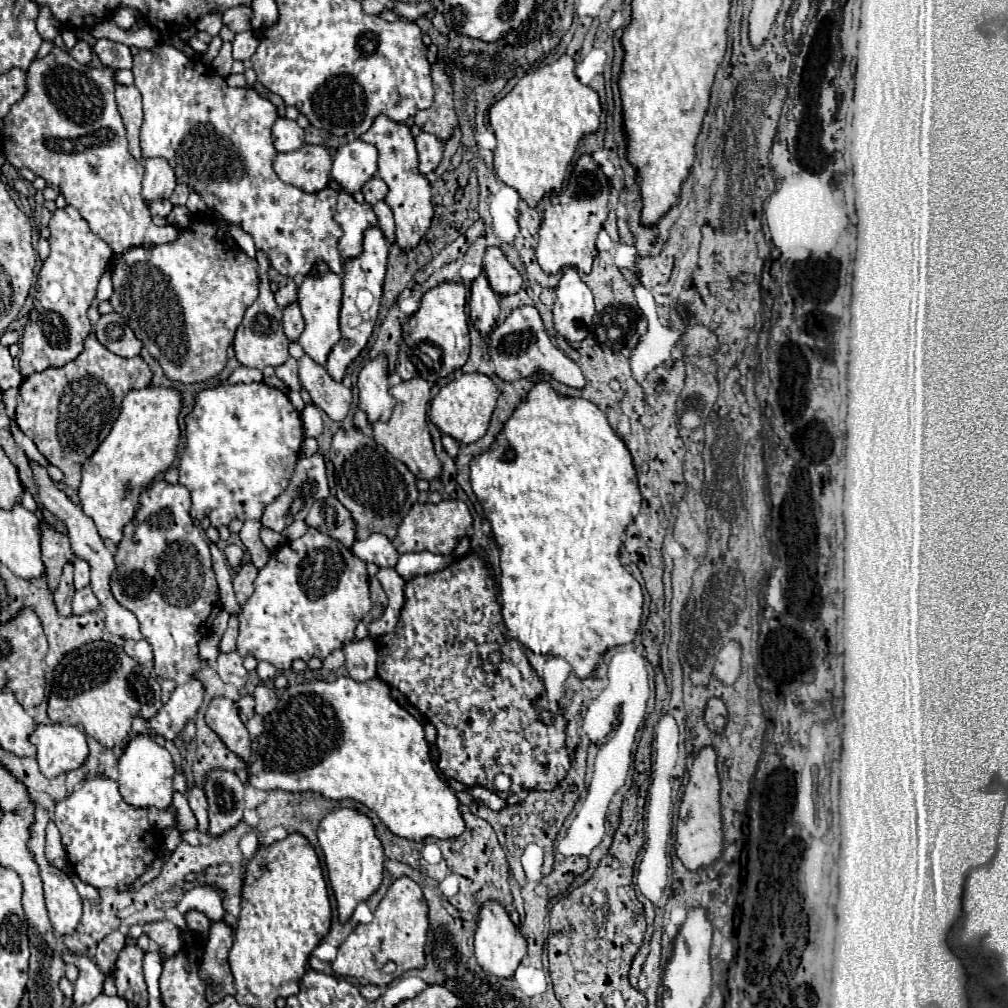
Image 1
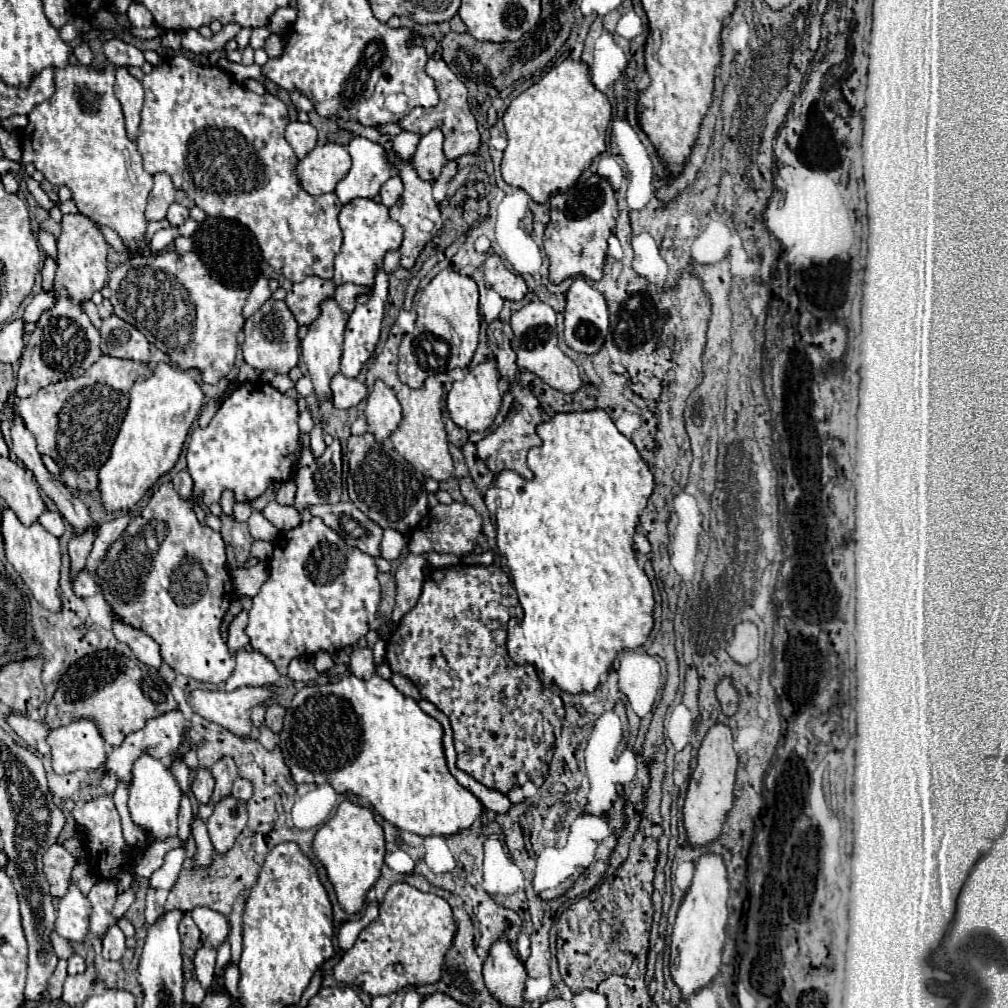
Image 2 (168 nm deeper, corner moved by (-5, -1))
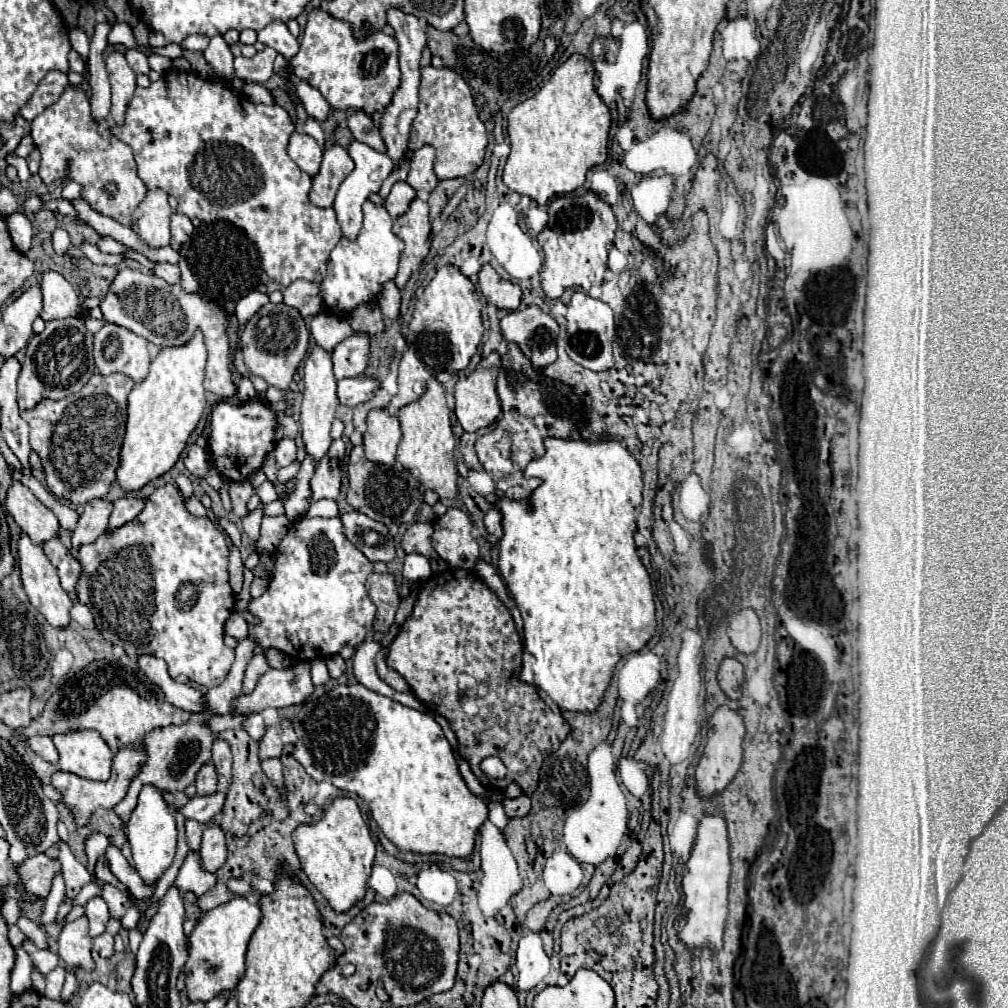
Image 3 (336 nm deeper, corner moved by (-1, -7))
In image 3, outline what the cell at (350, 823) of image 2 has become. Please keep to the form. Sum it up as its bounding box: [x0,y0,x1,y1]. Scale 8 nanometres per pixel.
[294,799,376,913]

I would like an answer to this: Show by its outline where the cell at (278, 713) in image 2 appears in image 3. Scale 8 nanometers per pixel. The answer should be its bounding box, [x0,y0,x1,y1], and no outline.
[260,725,284,759]

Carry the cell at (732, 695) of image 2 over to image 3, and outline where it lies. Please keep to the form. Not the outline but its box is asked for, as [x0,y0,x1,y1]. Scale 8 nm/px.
[718,657,744,701]

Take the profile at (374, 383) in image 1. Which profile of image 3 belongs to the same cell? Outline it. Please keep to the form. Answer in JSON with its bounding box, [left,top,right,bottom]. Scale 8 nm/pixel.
[364,409,402,465]

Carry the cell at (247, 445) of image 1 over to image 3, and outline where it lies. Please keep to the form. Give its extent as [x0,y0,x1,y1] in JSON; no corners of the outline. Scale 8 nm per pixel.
[184,399,278,481]

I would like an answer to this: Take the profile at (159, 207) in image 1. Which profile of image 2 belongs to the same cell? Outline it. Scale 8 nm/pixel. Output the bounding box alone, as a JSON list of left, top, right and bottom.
[168,203,190,225]

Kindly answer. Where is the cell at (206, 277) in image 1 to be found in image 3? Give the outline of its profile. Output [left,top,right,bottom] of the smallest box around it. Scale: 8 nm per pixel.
[100,269,236,397]

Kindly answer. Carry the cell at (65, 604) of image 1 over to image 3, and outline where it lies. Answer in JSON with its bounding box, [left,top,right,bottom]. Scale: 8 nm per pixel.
[72,499,112,551]

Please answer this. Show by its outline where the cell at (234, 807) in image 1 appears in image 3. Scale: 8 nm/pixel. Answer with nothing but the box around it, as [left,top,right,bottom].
[200,821,228,873]

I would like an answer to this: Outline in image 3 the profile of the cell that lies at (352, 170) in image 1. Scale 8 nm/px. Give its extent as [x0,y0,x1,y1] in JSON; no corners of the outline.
[334,141,394,239]

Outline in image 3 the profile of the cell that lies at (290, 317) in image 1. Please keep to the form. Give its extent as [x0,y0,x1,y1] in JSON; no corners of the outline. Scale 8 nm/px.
[284,279,324,319]

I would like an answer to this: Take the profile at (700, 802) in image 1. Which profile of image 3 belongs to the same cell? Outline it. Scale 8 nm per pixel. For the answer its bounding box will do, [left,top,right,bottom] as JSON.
[696,707,744,799]

